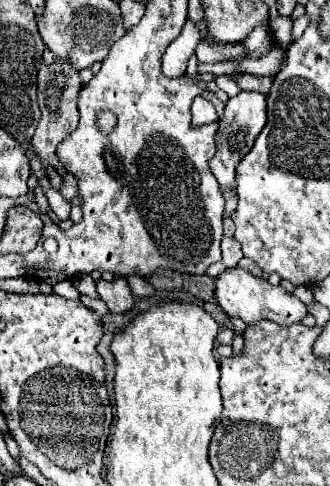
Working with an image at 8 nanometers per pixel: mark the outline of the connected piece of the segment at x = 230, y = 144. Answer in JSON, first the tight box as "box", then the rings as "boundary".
{"box":[210,91,266,189],"boundary":[[[240,91],[226,103],[224,119],[220,119],[220,131],[216,133],[216,155],[210,161],[210,169],[220,183],[220,189],[232,189],[236,185],[236,165],[252,149],[254,139],[266,125],[266,95],[258,91]]]}

